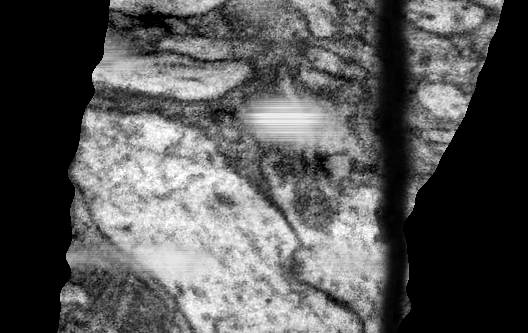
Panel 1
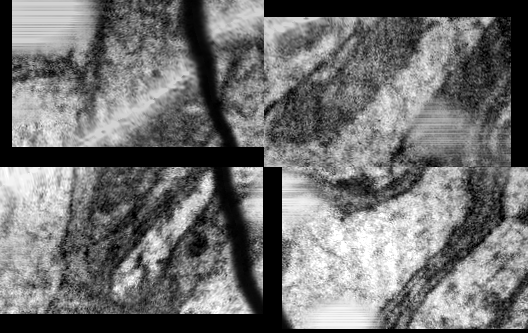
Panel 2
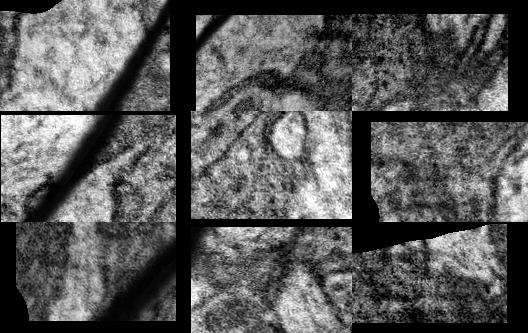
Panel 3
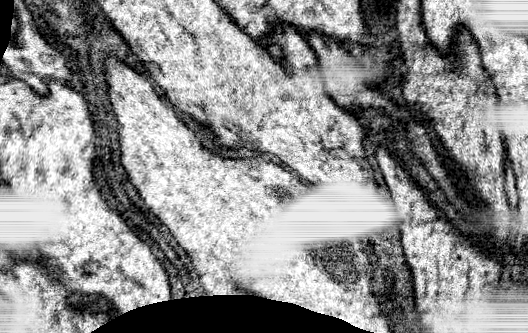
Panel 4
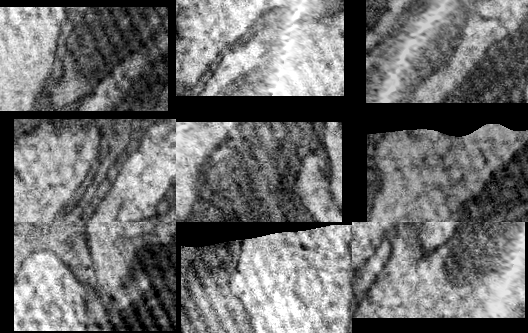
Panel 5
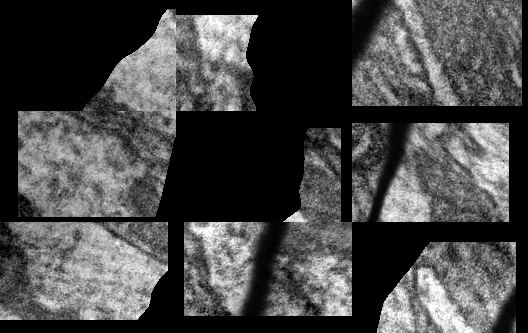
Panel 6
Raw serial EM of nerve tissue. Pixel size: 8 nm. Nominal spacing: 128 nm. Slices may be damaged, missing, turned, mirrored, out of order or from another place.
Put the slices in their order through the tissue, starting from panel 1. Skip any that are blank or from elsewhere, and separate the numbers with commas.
1, 3, 6, 5, 2, 4

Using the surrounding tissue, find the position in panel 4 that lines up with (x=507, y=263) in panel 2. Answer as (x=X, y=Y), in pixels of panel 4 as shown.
(x=77, y=233)

